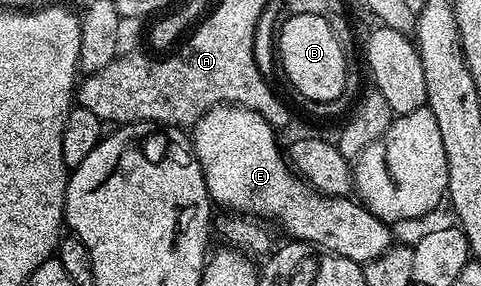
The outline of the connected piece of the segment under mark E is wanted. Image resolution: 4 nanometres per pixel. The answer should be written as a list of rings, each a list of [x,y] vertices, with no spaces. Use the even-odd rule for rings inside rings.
[[[235,104],[211,106],[197,120],[190,130],[192,150],[196,153],[196,159],[204,173],[208,195],[212,197],[213,203],[217,207],[225,206],[228,212],[235,212],[240,216],[250,215],[257,220],[267,220],[269,223],[278,221],[281,228],[288,233],[289,239],[300,244],[313,242],[316,246],[325,246],[328,249],[325,251],[361,264],[371,263],[368,262],[371,258],[382,257],[392,242],[392,234],[388,231],[391,229],[359,201],[348,196],[321,194],[320,191],[312,189],[290,165],[282,146],[280,150],[276,134],[277,131],[257,110],[248,110],[245,106]]]

